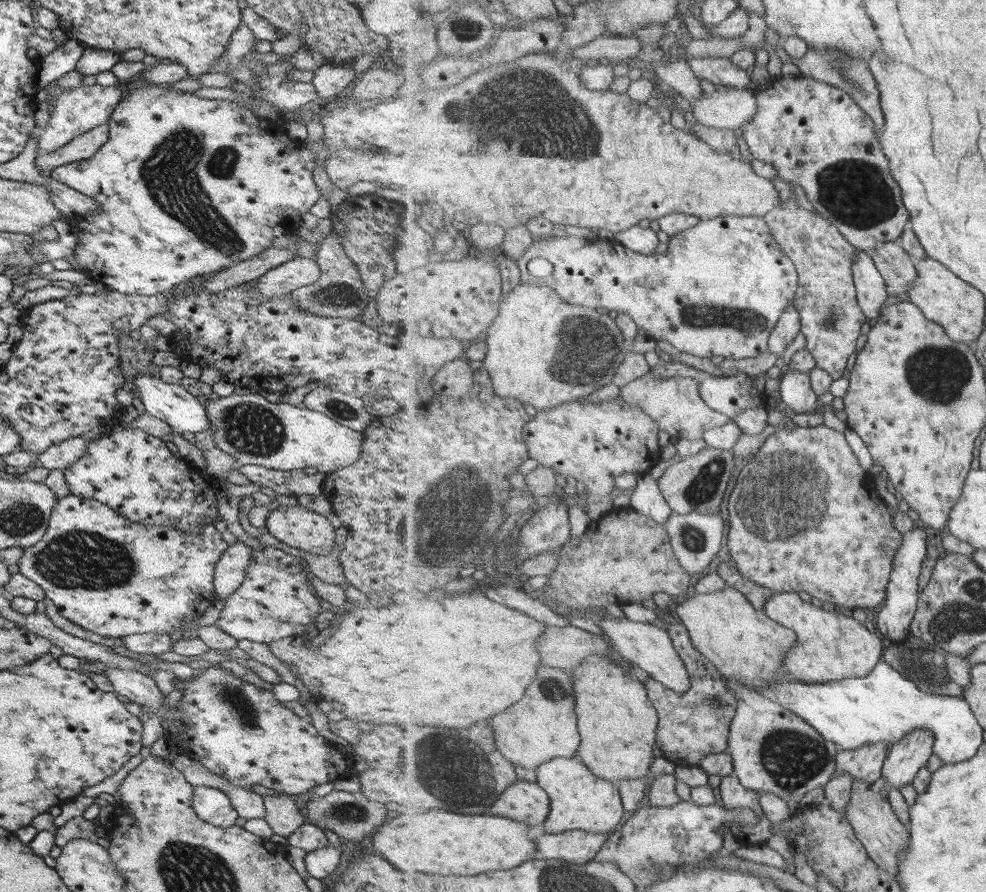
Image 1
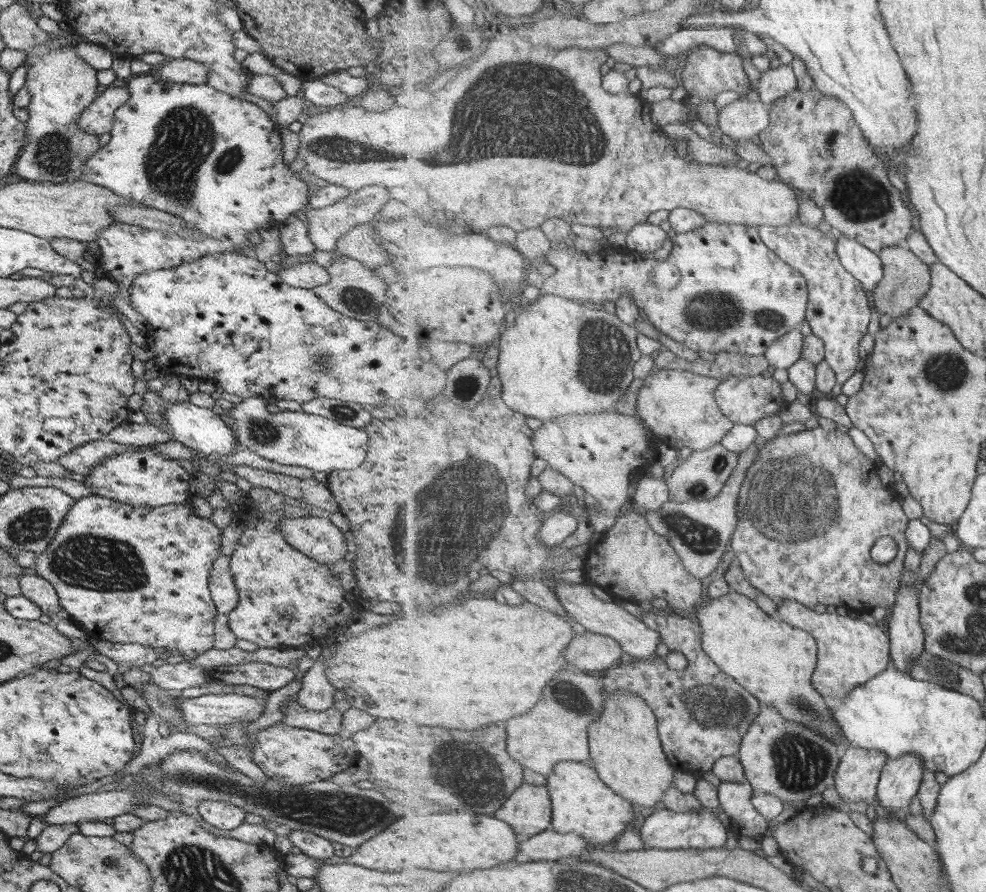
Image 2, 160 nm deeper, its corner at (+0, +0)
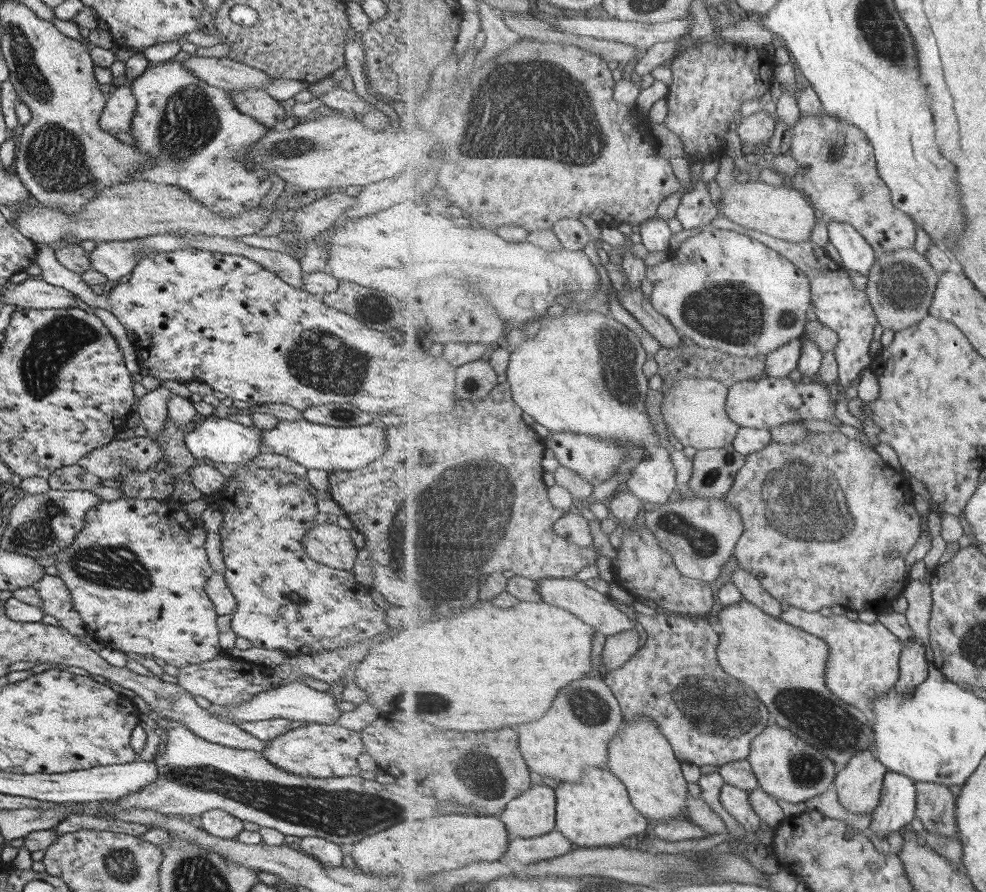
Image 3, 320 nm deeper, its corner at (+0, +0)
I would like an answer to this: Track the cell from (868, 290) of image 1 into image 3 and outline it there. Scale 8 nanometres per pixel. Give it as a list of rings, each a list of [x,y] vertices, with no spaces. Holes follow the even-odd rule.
[[[828,220],[830,242],[839,252],[843,266],[869,276],[870,268],[877,264],[877,251],[852,224]]]

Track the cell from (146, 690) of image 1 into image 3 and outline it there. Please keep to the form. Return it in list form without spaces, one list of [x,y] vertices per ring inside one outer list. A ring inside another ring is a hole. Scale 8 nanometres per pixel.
[[[297,680],[277,688],[270,688],[256,694],[247,702],[238,702],[231,706],[212,704],[206,709],[209,714],[225,720],[231,724],[239,722],[253,722],[258,720],[288,719],[297,722],[309,722],[315,724],[335,724],[340,717],[340,711],[335,705],[335,698],[325,691],[315,691]]]

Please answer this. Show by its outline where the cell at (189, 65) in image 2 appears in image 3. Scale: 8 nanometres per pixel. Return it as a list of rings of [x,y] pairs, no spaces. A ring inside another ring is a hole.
[[[189,58],[181,62],[197,78],[203,79],[208,85],[224,90],[226,93],[236,90],[265,90],[269,76],[263,71],[245,66],[231,58]]]

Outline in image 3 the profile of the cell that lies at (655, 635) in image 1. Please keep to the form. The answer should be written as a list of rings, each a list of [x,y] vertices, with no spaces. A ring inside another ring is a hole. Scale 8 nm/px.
[[[552,578],[552,579],[540,579],[537,580],[538,590],[540,590],[543,601],[549,605],[559,606],[571,614],[575,614],[581,617],[586,623],[594,626],[605,636],[619,634],[623,631],[628,631],[635,628],[635,624],[631,621],[631,618],[627,614],[623,614],[617,606],[611,604],[611,597],[609,595],[604,596],[589,588],[587,584],[577,578]]]

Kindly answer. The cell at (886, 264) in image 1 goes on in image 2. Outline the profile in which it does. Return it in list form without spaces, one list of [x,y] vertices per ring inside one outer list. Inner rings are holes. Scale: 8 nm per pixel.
[[[898,245],[887,246],[878,253],[883,262],[883,278],[873,292],[875,306],[879,308],[879,312],[893,319],[907,316],[912,308],[920,304],[926,292],[929,292],[932,281],[931,267],[921,262],[909,249],[902,249]]]

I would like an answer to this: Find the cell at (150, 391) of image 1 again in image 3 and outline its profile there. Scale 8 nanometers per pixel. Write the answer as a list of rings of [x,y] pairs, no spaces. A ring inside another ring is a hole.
[[[203,416],[191,431],[184,433],[184,445],[194,459],[207,459],[217,463],[245,465],[265,451],[261,444],[262,432],[255,426],[244,426],[232,419]]]

